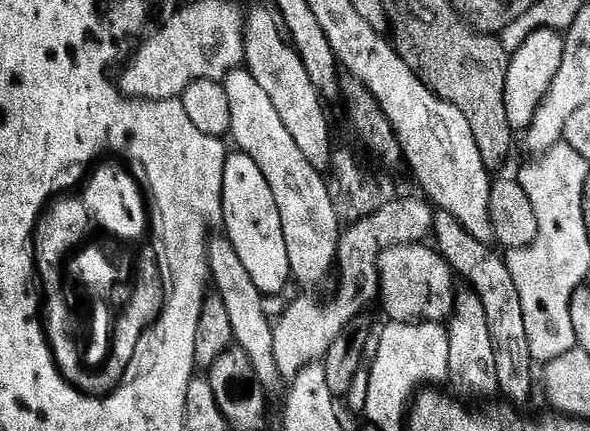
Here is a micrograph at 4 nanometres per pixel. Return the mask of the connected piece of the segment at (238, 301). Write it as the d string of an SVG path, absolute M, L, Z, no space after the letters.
M210 237L207 249L211 282L216 293L221 295L223 308L227 308L227 312L231 316L234 343L247 352L247 358L251 360L251 368L255 368L257 381L266 387L273 386L277 381L282 381L283 375L275 360L274 323L271 318L269 322L269 314L265 311L266 295L261 294L259 288L255 288L247 268L243 268L243 260L239 260L229 238Z

